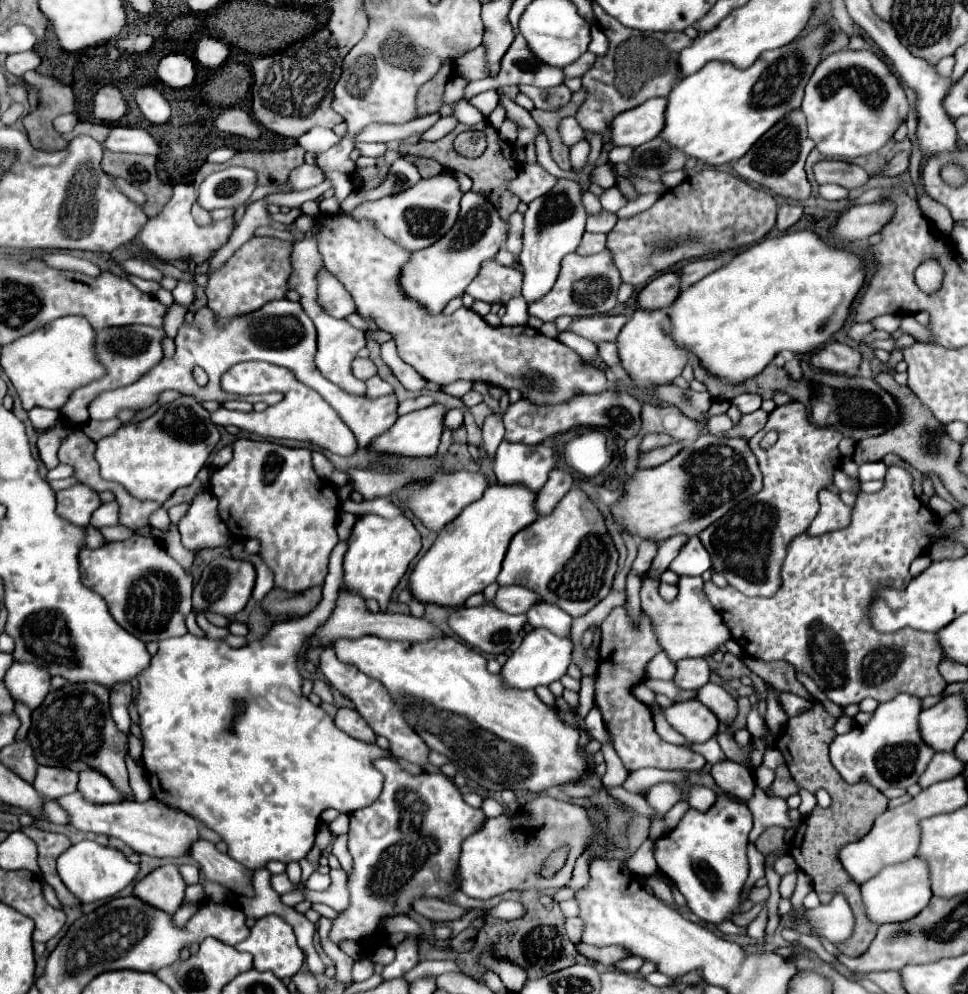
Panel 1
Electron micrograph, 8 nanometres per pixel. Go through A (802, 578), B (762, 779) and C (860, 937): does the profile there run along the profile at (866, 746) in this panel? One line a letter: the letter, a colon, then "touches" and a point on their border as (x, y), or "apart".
A: touches (898, 694)
B: apart
C: touches (840, 774)

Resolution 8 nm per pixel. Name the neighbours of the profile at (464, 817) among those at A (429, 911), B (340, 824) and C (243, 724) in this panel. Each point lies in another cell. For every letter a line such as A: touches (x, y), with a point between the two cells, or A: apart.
A: touches (423, 896)
B: touches (349, 824)
C: touches (380, 790)

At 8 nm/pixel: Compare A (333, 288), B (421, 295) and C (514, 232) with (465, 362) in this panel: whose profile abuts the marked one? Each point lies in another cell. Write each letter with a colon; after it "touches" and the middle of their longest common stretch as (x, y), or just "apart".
A: touches (342, 285)
B: touches (410, 298)
C: apart

